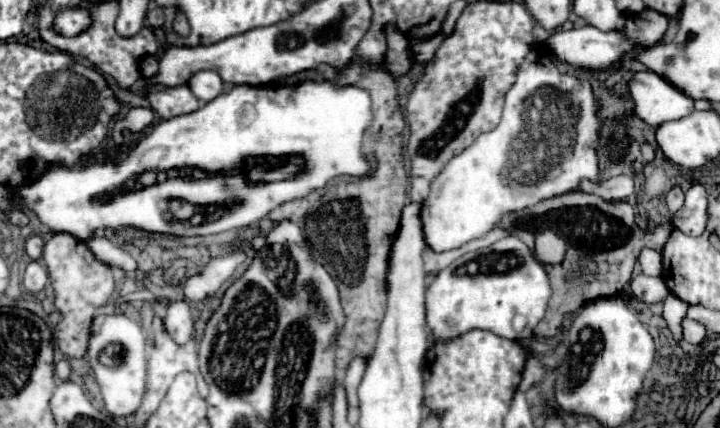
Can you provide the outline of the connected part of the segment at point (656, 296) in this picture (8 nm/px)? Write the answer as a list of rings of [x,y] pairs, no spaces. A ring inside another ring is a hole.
[[[643,273],[631,281],[631,291],[633,297],[641,299],[643,303],[659,303],[669,295],[667,285],[659,277],[649,277]]]

